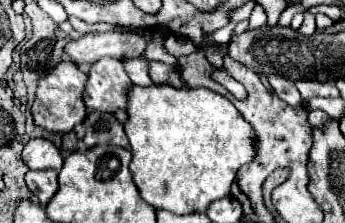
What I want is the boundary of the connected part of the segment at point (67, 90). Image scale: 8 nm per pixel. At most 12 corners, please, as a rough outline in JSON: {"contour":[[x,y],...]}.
{"contour":[[72,60],[38,84],[34,124],[58,134],[86,118],[88,76]]}

